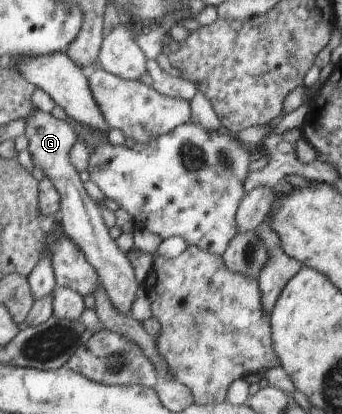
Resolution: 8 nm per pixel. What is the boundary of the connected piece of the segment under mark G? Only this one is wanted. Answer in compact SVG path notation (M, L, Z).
M36 111L30 118L27 118L25 134L29 137L28 151L33 158L34 165L53 181L53 185L61 193L62 209L59 221L63 225L65 233L77 243L77 247L96 267L100 281L107 289L111 305L123 315L130 314L129 309L135 299L137 287L133 269L126 259L126 255L119 251L114 239L111 239L110 229L103 221L102 207L89 197L85 185L71 161L71 149L75 143L78 143L77 131L73 129L73 125L69 121L58 121L51 113Z

